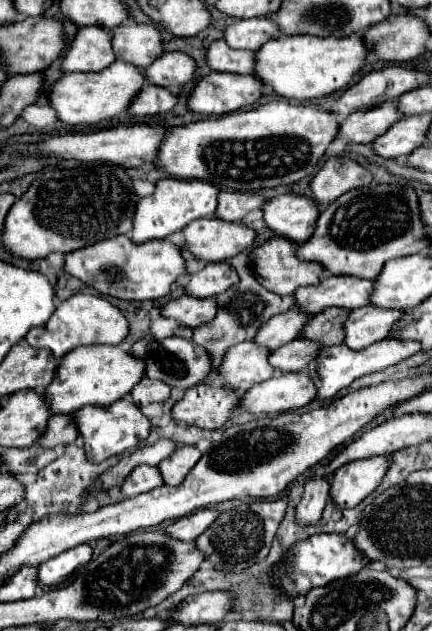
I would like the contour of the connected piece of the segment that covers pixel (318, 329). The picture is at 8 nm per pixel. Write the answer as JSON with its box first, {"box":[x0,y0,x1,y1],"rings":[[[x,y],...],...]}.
{"box":[297,308,349,346],"rings":[[[341,308],[325,310],[325,312],[309,318],[309,322],[305,324],[305,328],[301,330],[301,334],[297,338],[311,340],[321,346],[341,344],[343,342],[343,322],[345,322],[347,314],[349,314],[349,310],[341,310]]]}

